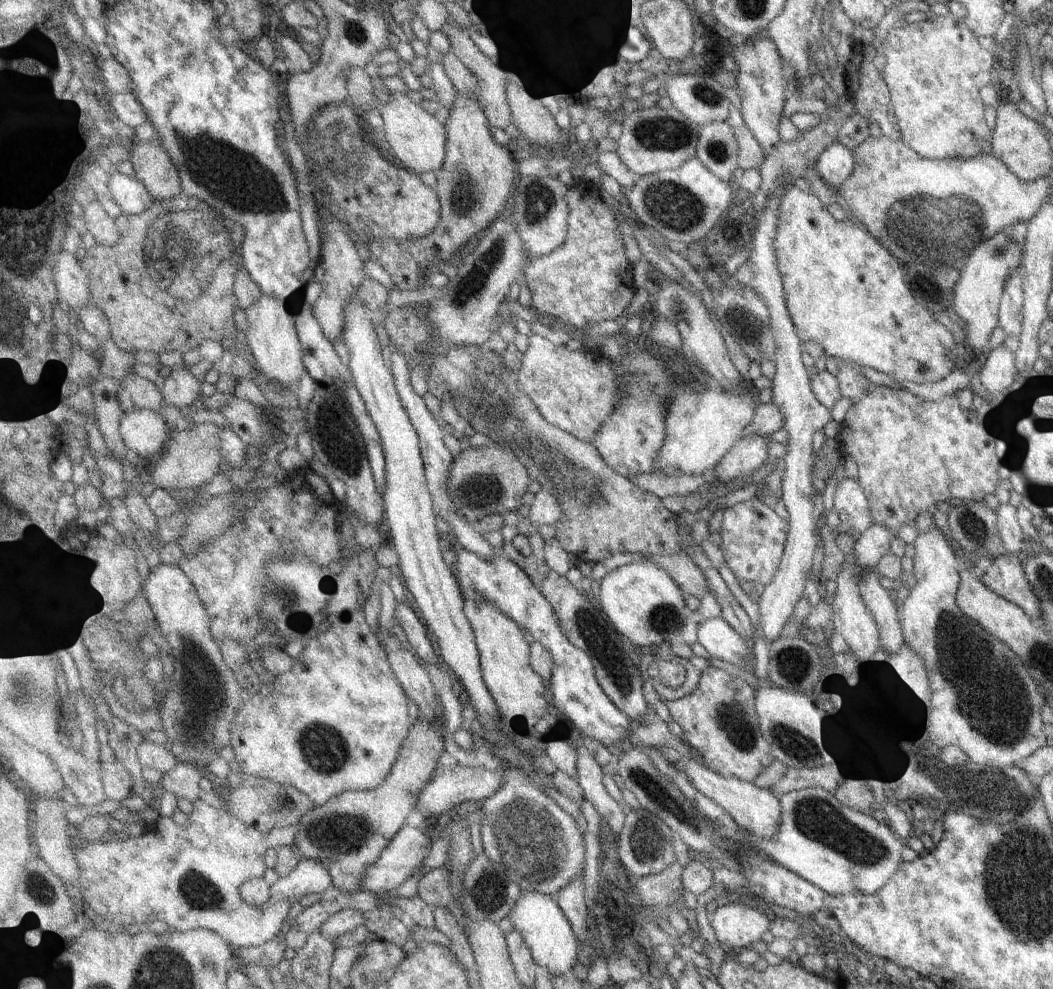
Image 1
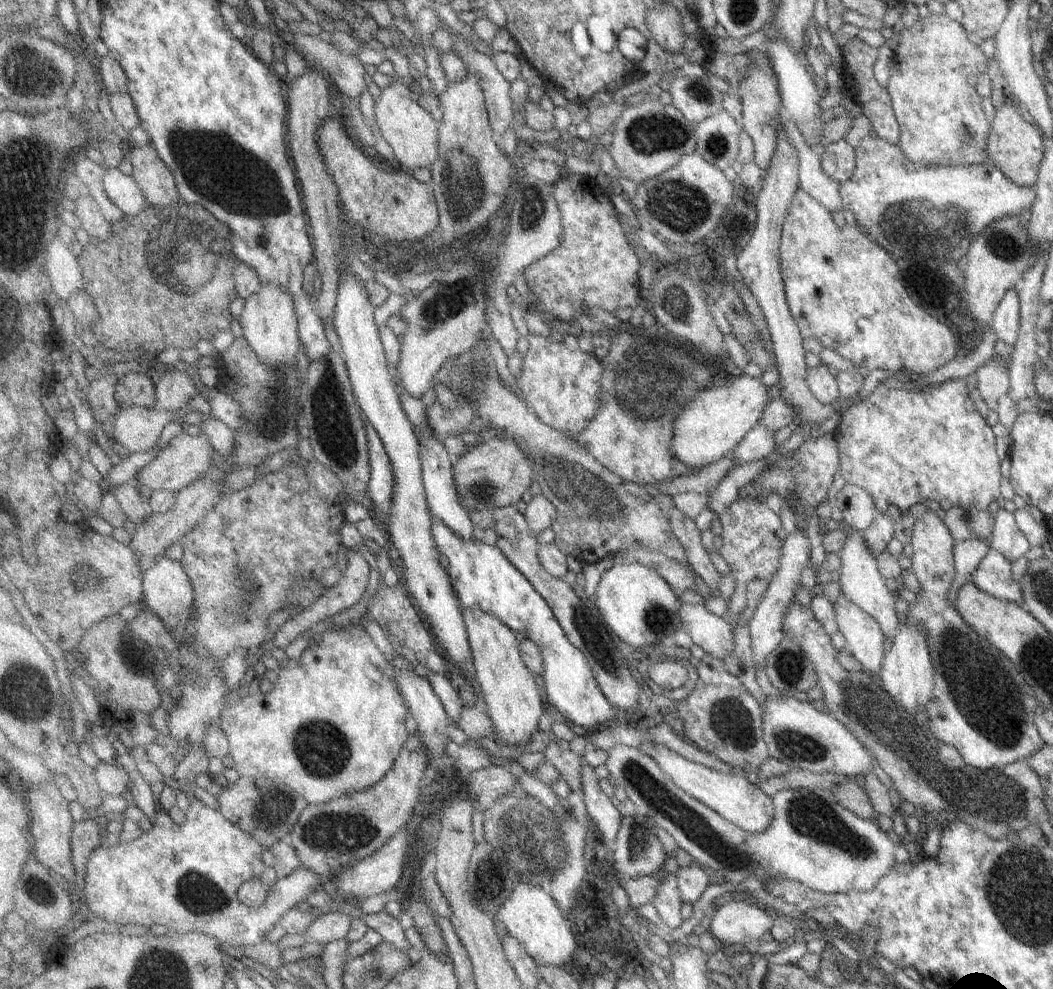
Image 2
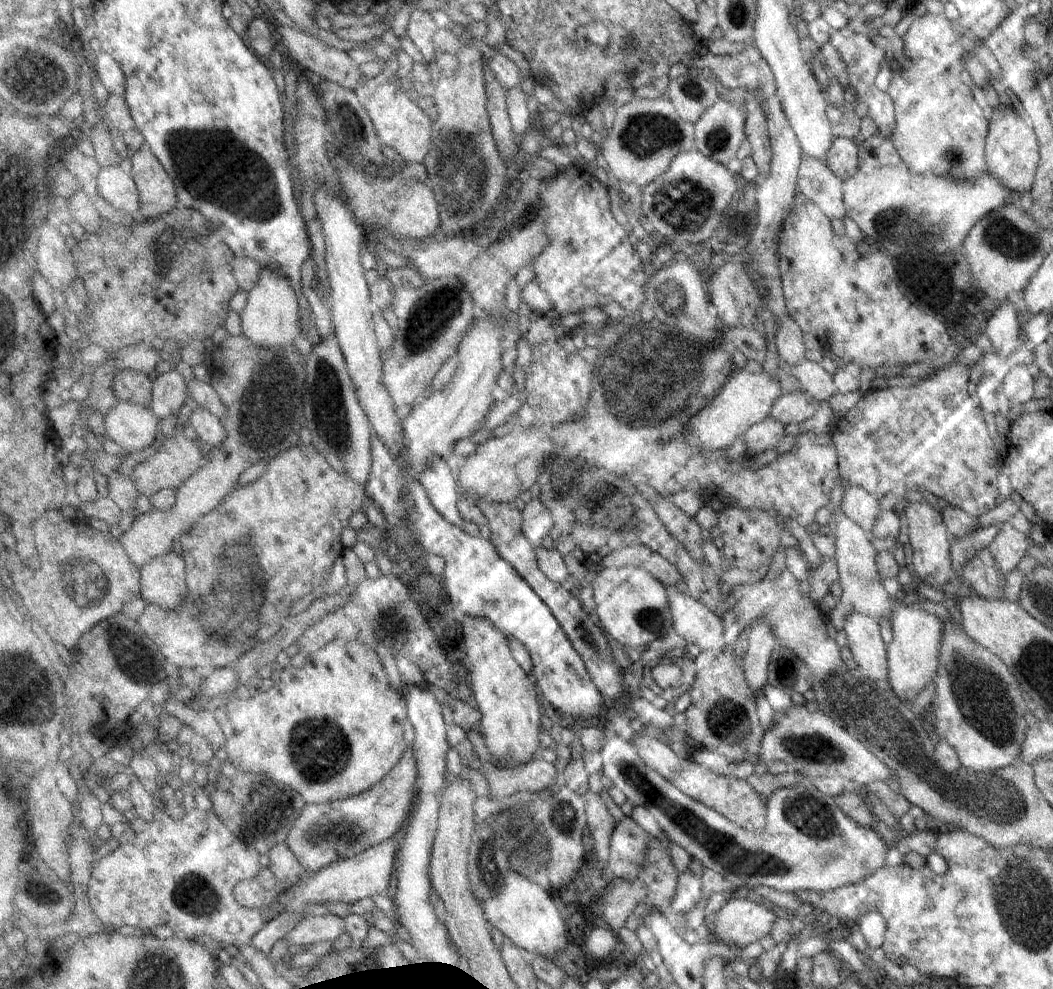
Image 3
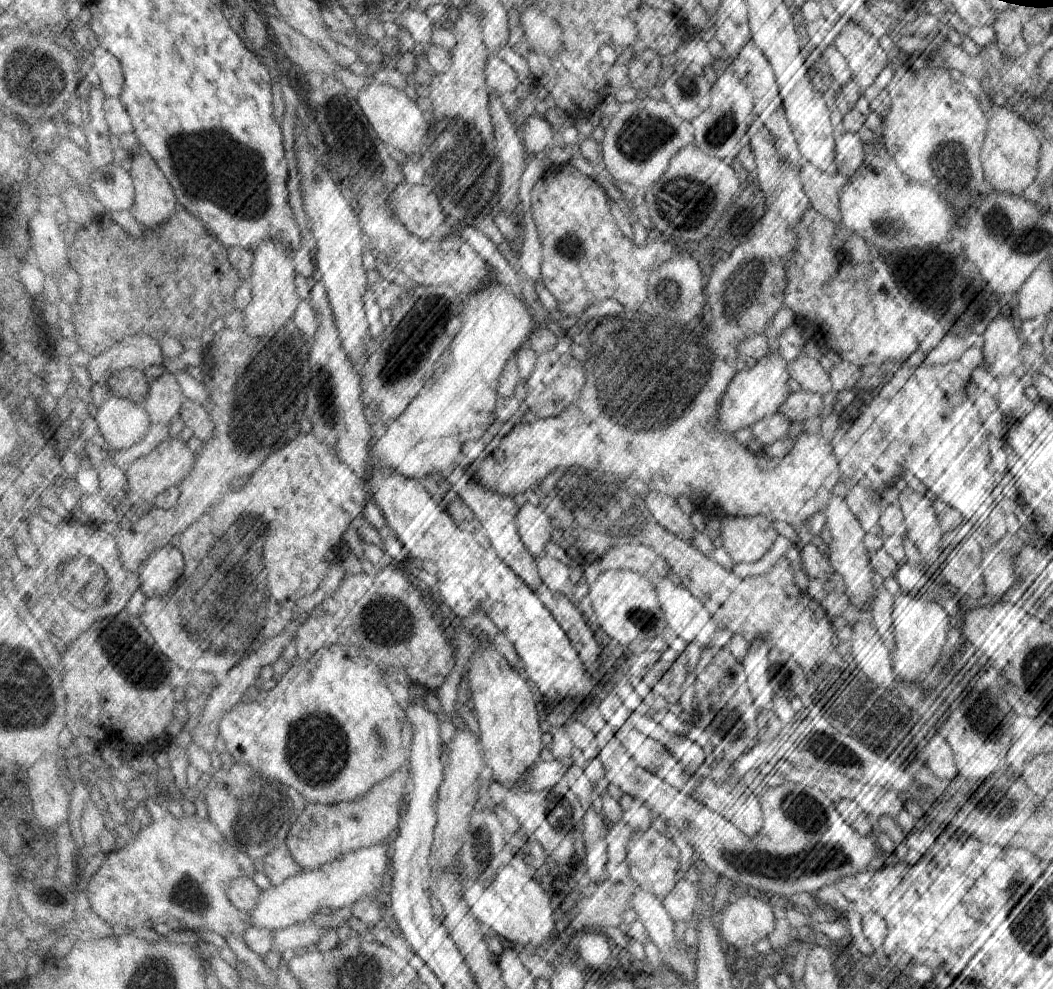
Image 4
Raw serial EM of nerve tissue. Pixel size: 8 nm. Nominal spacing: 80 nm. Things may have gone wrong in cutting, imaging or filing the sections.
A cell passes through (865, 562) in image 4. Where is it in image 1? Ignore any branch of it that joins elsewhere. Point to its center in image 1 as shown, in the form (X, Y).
(880, 603)

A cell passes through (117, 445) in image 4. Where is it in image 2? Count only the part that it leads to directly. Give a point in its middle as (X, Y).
(138, 428)

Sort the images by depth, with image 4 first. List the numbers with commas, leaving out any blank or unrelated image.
4, 3, 2, 1

